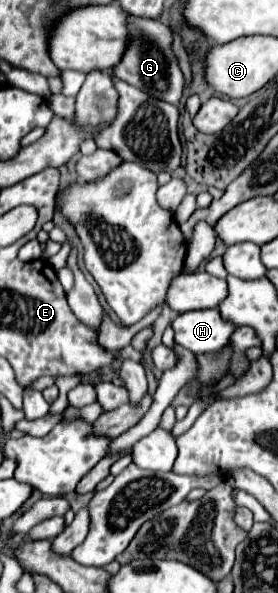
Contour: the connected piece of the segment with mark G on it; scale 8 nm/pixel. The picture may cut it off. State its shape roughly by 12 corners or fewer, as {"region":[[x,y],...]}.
{"region":[[129,16],[115,76],[179,106],[183,74],[171,30]]}

